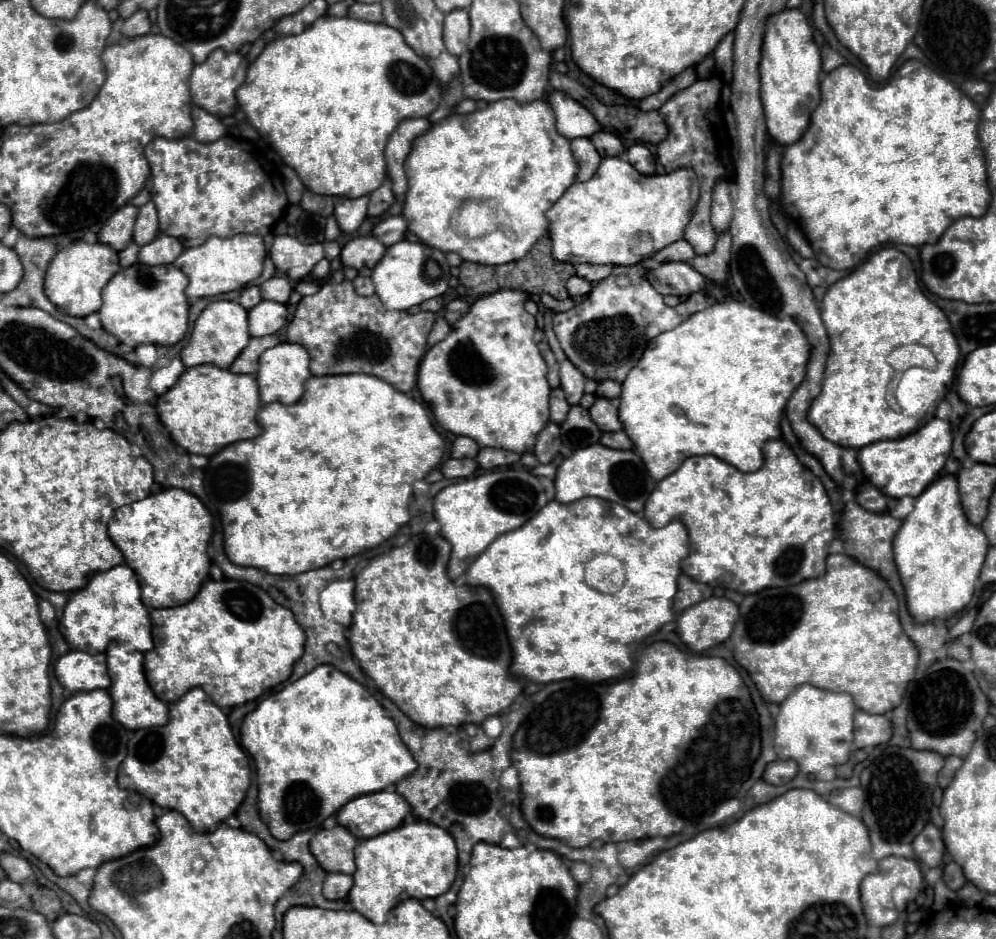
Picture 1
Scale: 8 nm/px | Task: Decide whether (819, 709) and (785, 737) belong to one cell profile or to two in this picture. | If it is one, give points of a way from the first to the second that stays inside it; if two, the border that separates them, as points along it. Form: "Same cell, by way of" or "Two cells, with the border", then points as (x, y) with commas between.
Same cell, by way of (801, 723)

